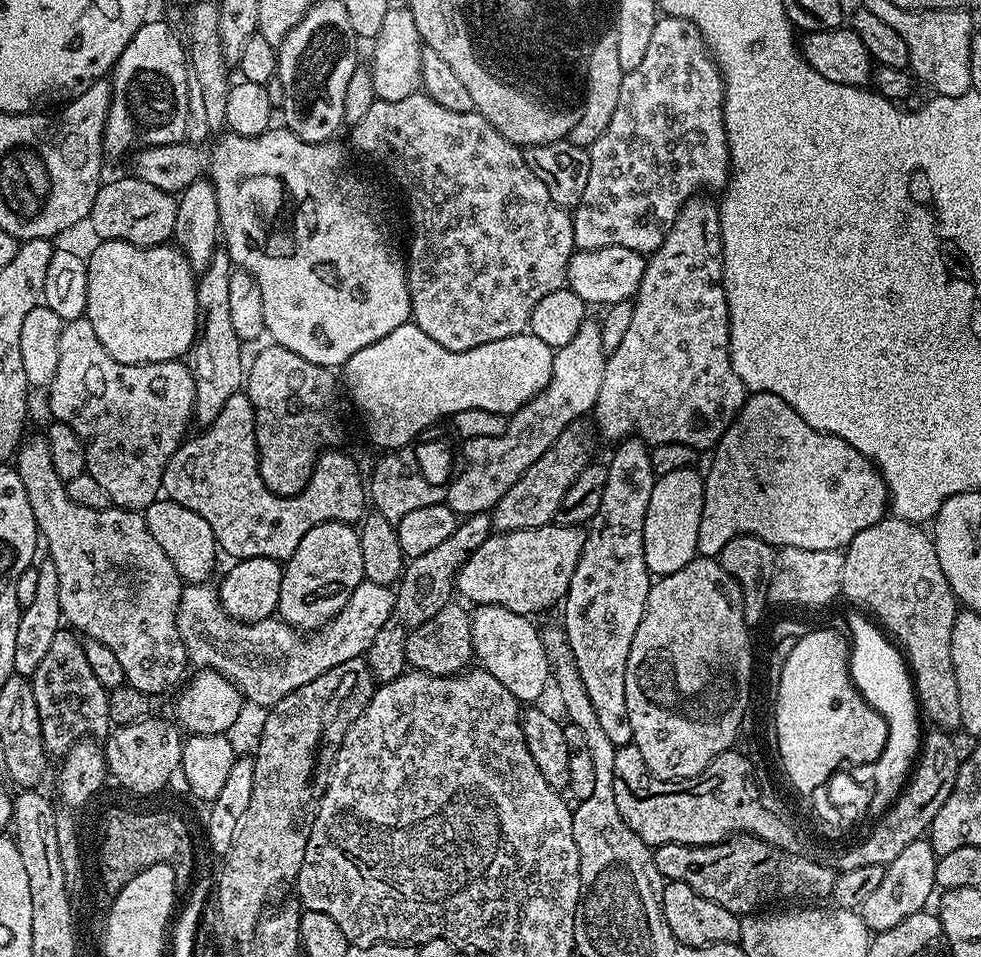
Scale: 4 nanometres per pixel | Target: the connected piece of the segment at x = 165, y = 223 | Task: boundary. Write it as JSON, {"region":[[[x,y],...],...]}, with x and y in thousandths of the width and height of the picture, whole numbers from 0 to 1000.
{"region":[[[127,182],[123,188],[103,191],[90,230],[102,251],[123,251],[152,259],[170,255],[176,250],[177,228],[181,228],[179,211],[180,206],[176,202],[166,201],[161,199],[161,194],[153,194],[153,190]]]}

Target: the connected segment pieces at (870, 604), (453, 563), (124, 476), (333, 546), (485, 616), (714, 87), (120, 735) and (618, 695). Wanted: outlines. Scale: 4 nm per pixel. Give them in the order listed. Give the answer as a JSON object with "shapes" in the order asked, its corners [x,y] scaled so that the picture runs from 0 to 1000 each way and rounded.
{"shapes":[[[[906,538],[891,545],[891,550],[883,550],[879,558],[871,558],[863,573],[859,574],[856,618],[859,626],[864,626],[869,633],[892,645],[919,674],[919,681],[934,720],[936,739],[944,749],[945,755],[947,752],[950,759],[958,763],[975,763],[981,754],[981,741],[977,735],[977,712],[972,710],[972,688],[968,688],[968,667],[977,643],[977,628],[970,620],[964,600],[960,600],[951,561],[947,557],[945,560],[942,554],[939,549]]],[[[488,535],[482,539],[472,540],[466,546],[463,558],[450,566],[442,575],[434,579],[426,579],[426,583],[416,585],[408,599],[406,609],[403,611],[402,633],[398,637],[398,646],[393,646],[393,654],[385,658],[381,671],[377,671],[373,689],[375,699],[379,702],[380,711],[387,715],[397,715],[399,711],[413,705],[414,691],[412,689],[412,676],[416,670],[416,662],[420,657],[430,654],[430,650],[438,650],[451,633],[455,633],[463,623],[463,607],[470,589],[475,588],[479,579],[491,571],[498,560],[503,559],[502,541],[498,536]]],[[[88,332],[70,334],[59,353],[59,388],[47,406],[54,440],[71,445],[84,458],[88,470],[88,491],[112,516],[119,531],[146,533],[164,517],[167,492],[179,469],[188,463],[192,442],[197,442],[198,395],[187,375],[152,380],[120,378],[108,370],[100,357],[96,341]]],[[[344,543],[328,545],[304,566],[304,575],[290,589],[287,618],[281,634],[284,647],[297,656],[325,658],[357,629],[357,621],[371,605],[366,555],[359,548]]],[[[507,631],[486,632],[480,641],[480,671],[482,684],[488,695],[512,713],[512,717],[520,722],[531,735],[545,735],[555,723],[558,715],[562,712],[562,698],[560,696],[559,684],[551,673],[550,659],[547,653],[542,652],[542,648],[534,643],[525,642],[522,637]]],[[[674,16],[667,27],[667,37],[663,43],[663,49],[659,51],[659,57],[647,73],[642,73],[634,82],[634,95],[630,98],[630,115],[626,115],[626,123],[622,123],[622,132],[618,132],[618,140],[610,144],[599,156],[601,165],[601,186],[597,190],[597,200],[594,201],[591,212],[583,222],[583,235],[585,236],[585,253],[592,263],[601,261],[614,261],[618,257],[638,257],[642,261],[653,265],[664,265],[675,257],[683,236],[691,228],[695,215],[700,209],[710,204],[714,196],[732,196],[738,199],[742,195],[742,186],[746,173],[744,157],[742,156],[742,141],[738,131],[738,84],[734,79],[734,71],[726,62],[722,49],[718,46],[716,36],[707,23],[703,23],[694,17]]],[[[148,750],[136,757],[123,757],[113,762],[110,777],[105,778],[106,791],[110,793],[110,805],[115,816],[119,815],[126,823],[140,828],[143,832],[155,832],[163,828],[175,815],[175,810],[183,807],[183,793],[186,792],[186,765],[174,751],[155,752]]],[[[641,458],[633,460],[627,465],[628,473],[624,476],[624,482],[619,482],[618,488],[618,513],[614,516],[614,529],[610,537],[598,549],[593,579],[589,583],[589,591],[585,596],[585,604],[581,604],[579,620],[575,622],[573,636],[575,635],[575,649],[573,655],[577,667],[581,671],[581,679],[585,683],[585,692],[589,696],[589,704],[593,704],[593,714],[597,716],[597,725],[601,725],[601,735],[606,738],[607,745],[610,746],[610,754],[614,758],[614,763],[629,780],[644,776],[644,764],[642,763],[642,746],[638,746],[638,688],[642,688],[642,671],[646,671],[646,658],[650,658],[650,650],[654,650],[654,642],[659,633],[661,619],[665,615],[667,606],[659,591],[656,582],[656,567],[654,566],[654,554],[656,553],[656,542],[659,541],[659,529],[663,529],[663,516],[667,516],[670,495],[667,487],[664,486],[664,474],[662,465],[651,458]]]]}

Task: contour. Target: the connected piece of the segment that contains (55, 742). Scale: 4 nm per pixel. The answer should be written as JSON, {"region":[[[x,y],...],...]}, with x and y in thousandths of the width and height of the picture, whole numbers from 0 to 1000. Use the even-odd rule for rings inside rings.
{"region":[[[73,658],[55,662],[51,679],[47,679],[43,693],[31,710],[35,735],[39,738],[39,754],[43,759],[45,785],[50,791],[64,792],[80,774],[91,768],[90,740],[107,739],[108,720],[96,708],[96,700],[92,700],[92,692],[88,692],[83,666]]]}

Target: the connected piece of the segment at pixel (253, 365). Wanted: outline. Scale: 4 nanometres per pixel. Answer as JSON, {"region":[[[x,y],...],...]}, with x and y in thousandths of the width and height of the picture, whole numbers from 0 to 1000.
{"region":[[[277,357],[274,361],[274,364],[266,366],[265,372],[255,376],[251,385],[251,413],[255,416],[261,438],[261,478],[267,504],[280,518],[303,518],[316,504],[326,473],[337,469],[341,465],[338,463],[347,456],[347,447],[343,444],[345,393],[337,385],[304,374],[300,366],[292,366],[286,359]]]}

